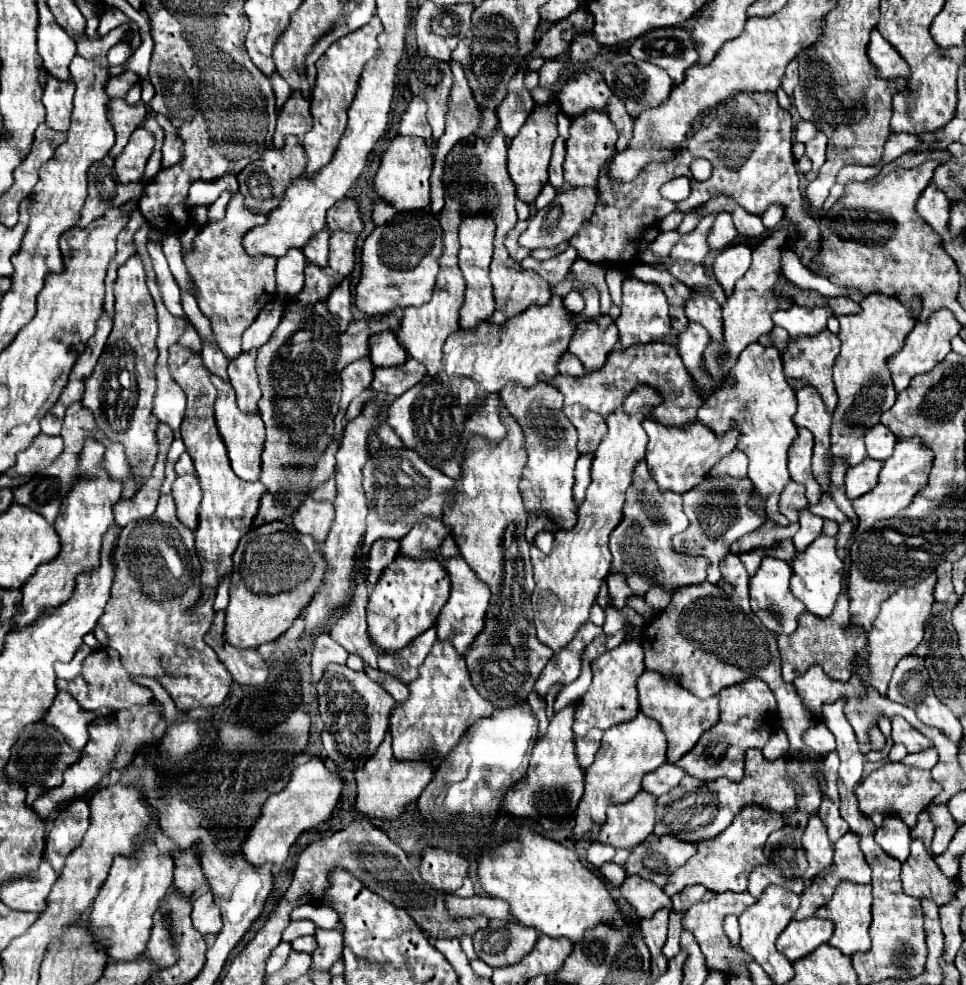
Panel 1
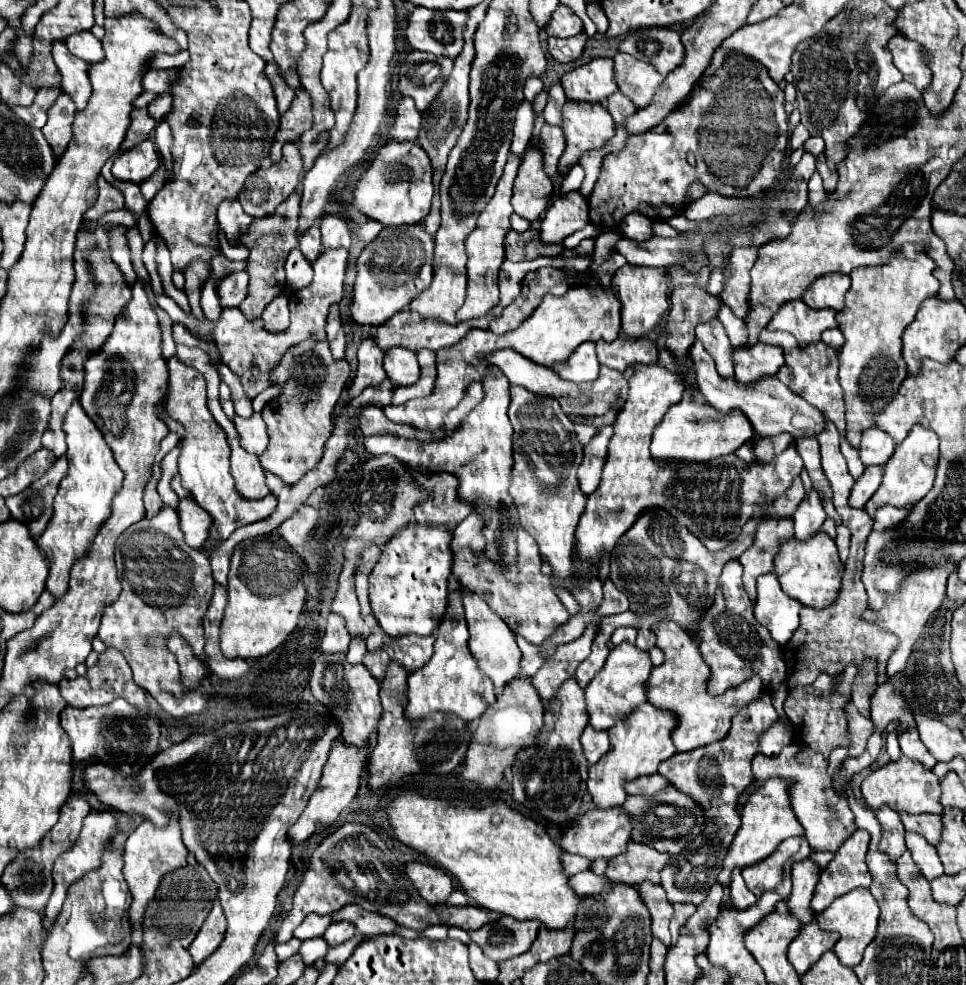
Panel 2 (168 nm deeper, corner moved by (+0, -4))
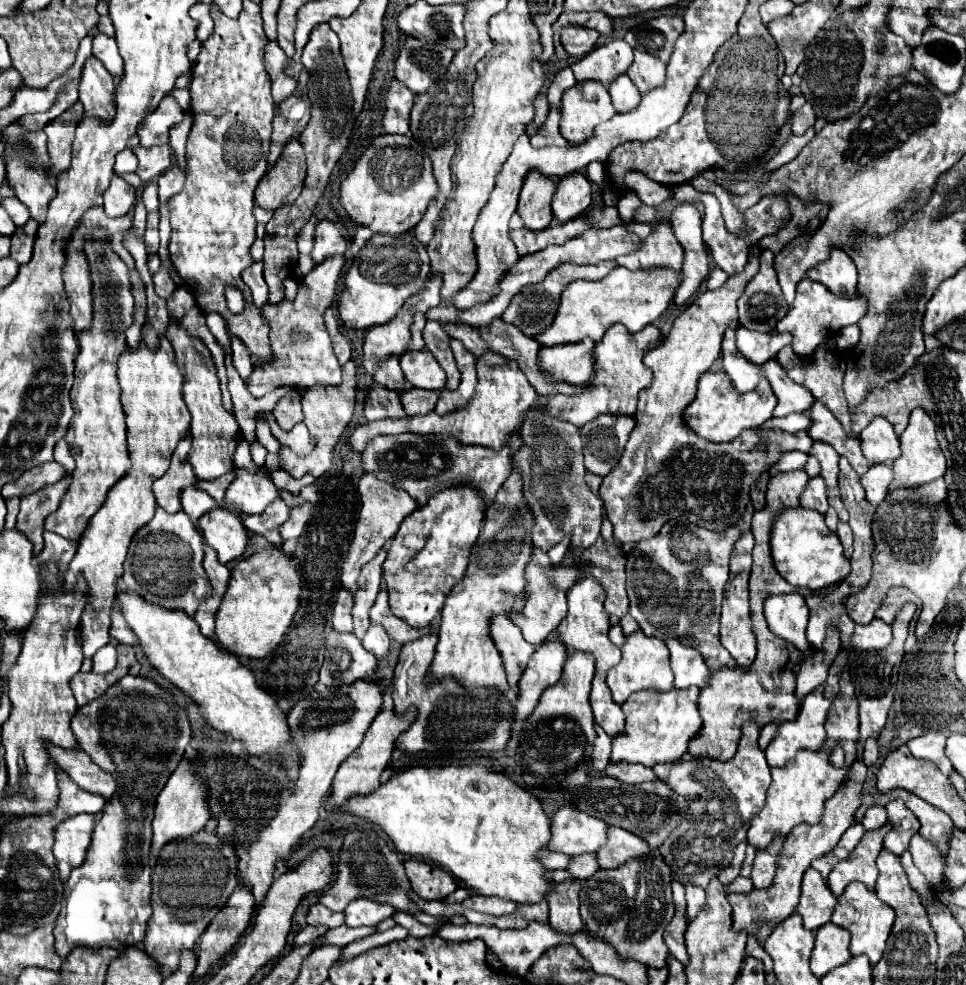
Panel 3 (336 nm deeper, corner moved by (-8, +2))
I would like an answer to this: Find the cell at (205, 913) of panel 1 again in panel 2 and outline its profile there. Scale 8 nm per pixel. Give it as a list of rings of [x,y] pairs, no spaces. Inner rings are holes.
[[[214,904],[200,932],[190,944],[190,954],[194,958],[194,964],[200,964],[202,960],[206,960],[220,946],[220,942],[224,940],[224,932],[226,932],[226,918],[222,914],[220,904]]]

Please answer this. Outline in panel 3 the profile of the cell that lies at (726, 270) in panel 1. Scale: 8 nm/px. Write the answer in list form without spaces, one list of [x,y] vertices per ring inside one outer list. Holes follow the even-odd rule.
[[[764,250],[760,256],[760,272],[750,280],[744,296],[738,300],[740,324],[748,330],[772,332],[788,310],[790,304],[784,300],[774,270],[774,252]]]

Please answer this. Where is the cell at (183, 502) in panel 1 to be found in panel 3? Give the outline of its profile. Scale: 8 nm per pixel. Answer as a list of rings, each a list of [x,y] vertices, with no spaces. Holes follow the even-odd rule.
[[[216,508],[198,520],[198,528],[202,530],[208,544],[218,552],[218,560],[222,564],[244,556],[248,530],[244,528],[242,518],[234,512],[226,508]]]

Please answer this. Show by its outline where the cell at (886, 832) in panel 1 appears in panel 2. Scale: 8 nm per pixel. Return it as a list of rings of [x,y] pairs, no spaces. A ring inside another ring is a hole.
[[[884,806],[878,814],[876,814],[880,826],[882,826],[882,838],[880,838],[880,850],[884,854],[888,854],[894,862],[906,852],[906,844],[904,844],[904,824],[900,820],[900,816],[890,810],[888,806]]]

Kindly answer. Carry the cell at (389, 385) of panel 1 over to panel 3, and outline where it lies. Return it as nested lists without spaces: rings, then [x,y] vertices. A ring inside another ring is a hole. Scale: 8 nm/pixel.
[[[428,320],[426,328],[424,328],[424,340],[426,340],[426,348],[434,354],[434,358],[438,360],[438,364],[442,366],[442,370],[448,376],[446,388],[450,388],[450,390],[458,388],[460,372],[456,368],[454,354],[450,352],[450,338],[442,330],[442,326],[438,322],[434,322],[434,320]]]

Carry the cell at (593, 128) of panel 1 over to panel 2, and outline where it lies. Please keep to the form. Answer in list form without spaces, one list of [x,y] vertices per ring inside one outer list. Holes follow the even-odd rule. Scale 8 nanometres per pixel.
[[[566,102],[562,130],[568,144],[558,164],[560,176],[566,176],[586,152],[602,148],[616,134],[610,112],[602,104],[592,102]]]

